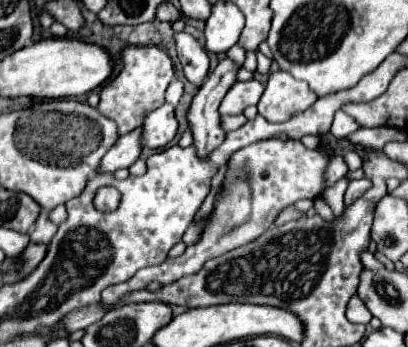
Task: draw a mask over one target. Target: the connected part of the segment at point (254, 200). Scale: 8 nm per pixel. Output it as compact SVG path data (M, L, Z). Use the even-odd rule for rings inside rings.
M266 140L246 146L234 152L230 160L230 168L226 178L220 186L220 194L212 212L212 218L202 234L202 240L188 246L186 252L178 258L168 258L164 264L142 268L124 284L110 286L102 292L102 304L114 306L126 294L134 290L144 290L150 282L158 282L160 286L168 286L178 278L188 274L196 274L204 266L206 260L226 254L238 246L244 246L266 232L280 210L294 204L296 200L310 198L314 200L324 188L324 170L328 166L328 156L320 150L310 150L302 142L280 142L280 140Z

